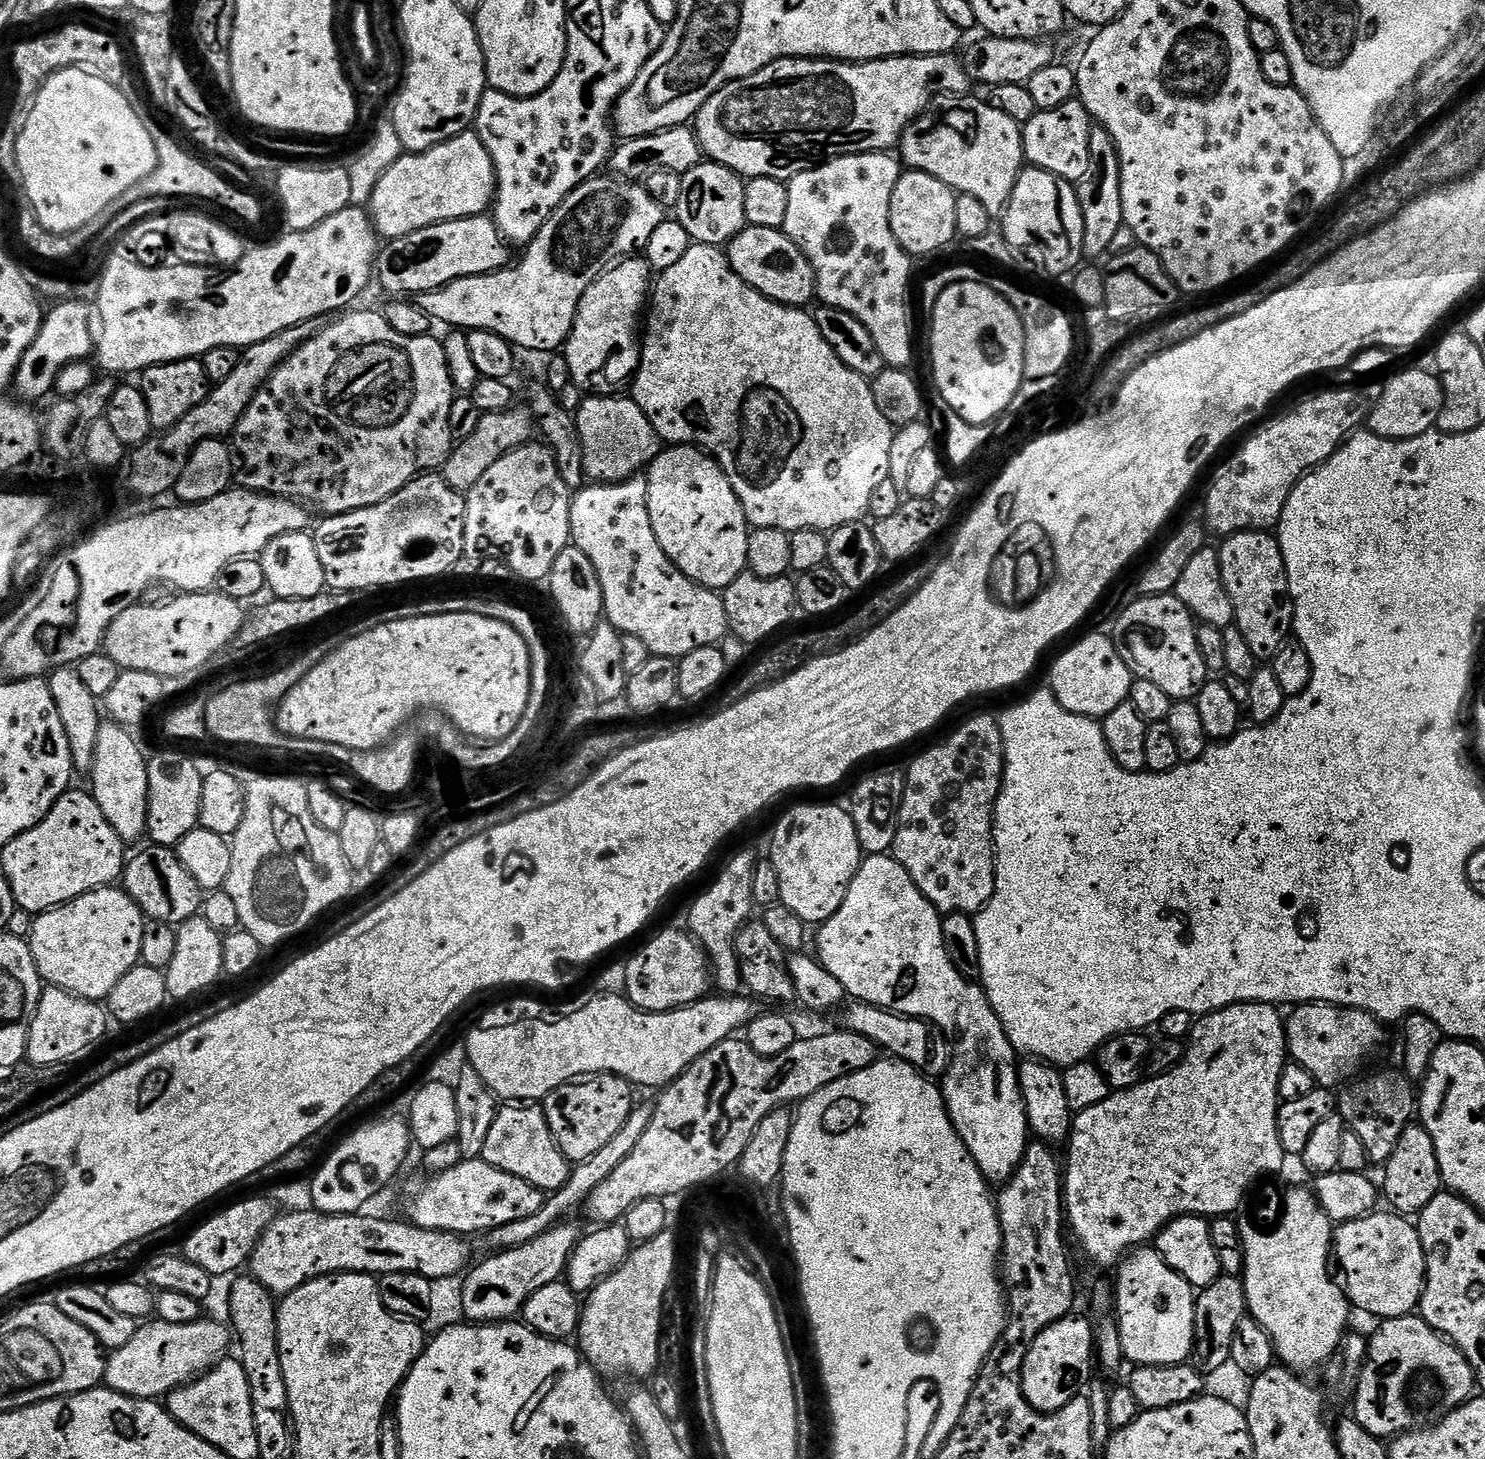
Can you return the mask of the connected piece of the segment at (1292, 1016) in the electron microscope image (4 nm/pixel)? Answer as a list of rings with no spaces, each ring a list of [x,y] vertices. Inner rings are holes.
[[[1302,1004],[1287,1013],[1288,1055],[1295,1063],[1302,1065],[1315,1078],[1317,1085],[1329,1090],[1341,1087],[1384,1044],[1385,1025],[1368,1012],[1357,1008],[1340,1008],[1337,1004]]]

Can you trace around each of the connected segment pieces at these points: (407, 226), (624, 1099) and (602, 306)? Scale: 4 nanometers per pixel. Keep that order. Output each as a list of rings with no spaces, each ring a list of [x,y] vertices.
[[[469,130],[425,152],[400,156],[374,186],[370,215],[377,237],[397,240],[442,220],[483,216],[491,209],[495,194],[496,170],[490,154],[475,131]]]
[[[601,1072],[598,1076],[577,1078],[558,1086],[558,1090],[544,1097],[542,1107],[548,1125],[566,1159],[570,1162],[590,1159],[626,1126],[626,1118],[630,1118],[634,1107],[632,1092],[633,1085],[622,1077]]]
[[[643,255],[627,257],[607,268],[598,279],[582,294],[580,305],[574,318],[572,332],[562,354],[570,366],[572,383],[577,384],[581,392],[597,396],[617,395],[620,387],[627,385],[636,375],[640,366],[640,349],[642,347],[642,317],[650,300],[650,289],[654,284],[654,273]]]

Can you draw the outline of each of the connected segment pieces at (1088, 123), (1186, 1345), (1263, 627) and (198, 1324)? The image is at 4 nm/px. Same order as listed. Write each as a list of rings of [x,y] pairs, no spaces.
[[[1079,98],[1068,100],[1062,106],[1045,112],[1037,111],[1030,122],[1022,125],[1024,159],[1033,168],[1054,174],[1059,180],[1079,182],[1090,170],[1090,134],[1094,121]]]
[[[1155,1247],[1129,1251],[1115,1269],[1114,1319],[1120,1327],[1124,1359],[1129,1365],[1183,1364],[1196,1347],[1197,1293],[1156,1253]]]
[[[1271,531],[1266,532],[1235,532],[1232,536],[1227,537],[1223,541],[1224,545],[1219,545],[1220,565],[1222,566],[1222,582],[1226,586],[1226,594],[1230,594],[1230,602],[1234,602],[1234,614],[1236,615],[1234,626],[1238,630],[1242,630],[1242,638],[1246,638],[1246,646],[1250,646],[1250,654],[1254,654],[1257,662],[1270,662],[1278,654],[1278,650],[1282,650],[1284,644],[1289,643],[1290,637],[1293,635],[1292,630],[1292,595],[1288,592],[1288,575],[1286,574],[1286,566],[1282,558],[1282,550],[1280,549],[1279,539]]]
[[[159,1318],[141,1323],[134,1338],[130,1338],[126,1346],[115,1349],[108,1356],[104,1384],[116,1392],[139,1400],[167,1397],[172,1389],[180,1388],[193,1378],[204,1375],[229,1355],[228,1347],[231,1344],[233,1347],[234,1336],[229,1325],[224,1324],[207,1318],[189,1324],[171,1324]]]

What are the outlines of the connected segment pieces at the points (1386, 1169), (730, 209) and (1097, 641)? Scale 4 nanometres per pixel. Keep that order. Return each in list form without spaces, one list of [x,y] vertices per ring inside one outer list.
[[[1413,1122],[1402,1130],[1402,1138],[1398,1138],[1398,1146],[1394,1146],[1394,1154],[1382,1166],[1382,1196],[1389,1200],[1391,1211],[1405,1217],[1415,1217],[1442,1190],[1440,1167],[1438,1166],[1438,1150],[1434,1150],[1434,1138],[1424,1129],[1424,1125]]]
[[[701,162],[683,173],[680,180],[681,195],[674,214],[695,243],[721,247],[746,226],[745,181],[736,172],[721,164]]]
[[[1111,635],[1084,636],[1053,662],[1050,691],[1066,711],[1079,716],[1103,718],[1128,700],[1133,679],[1132,669],[1122,662]]]

